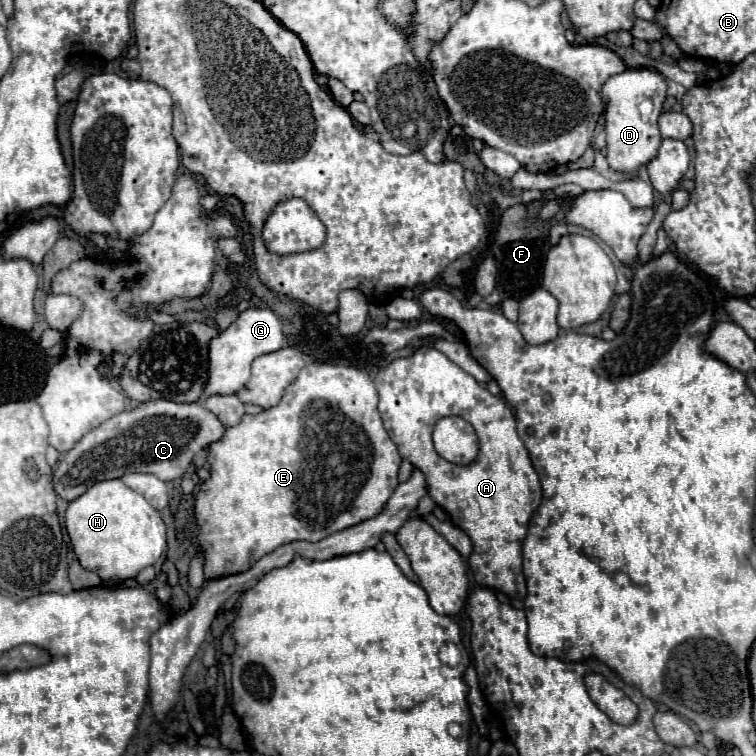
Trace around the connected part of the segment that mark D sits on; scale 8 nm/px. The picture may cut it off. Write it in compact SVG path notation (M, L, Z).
M626 68L624 72L608 78L602 86L602 100L606 104L606 160L612 170L636 172L656 156L662 142L658 116L666 100L666 90L668 78L652 68Z

